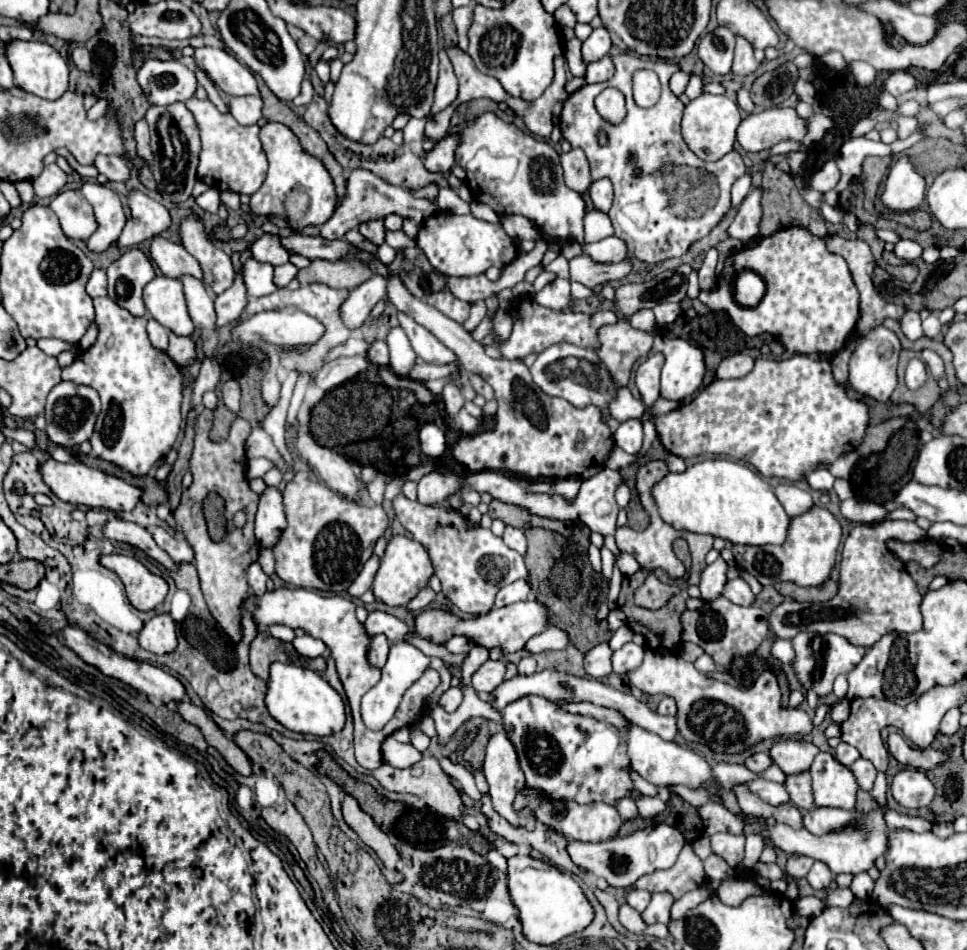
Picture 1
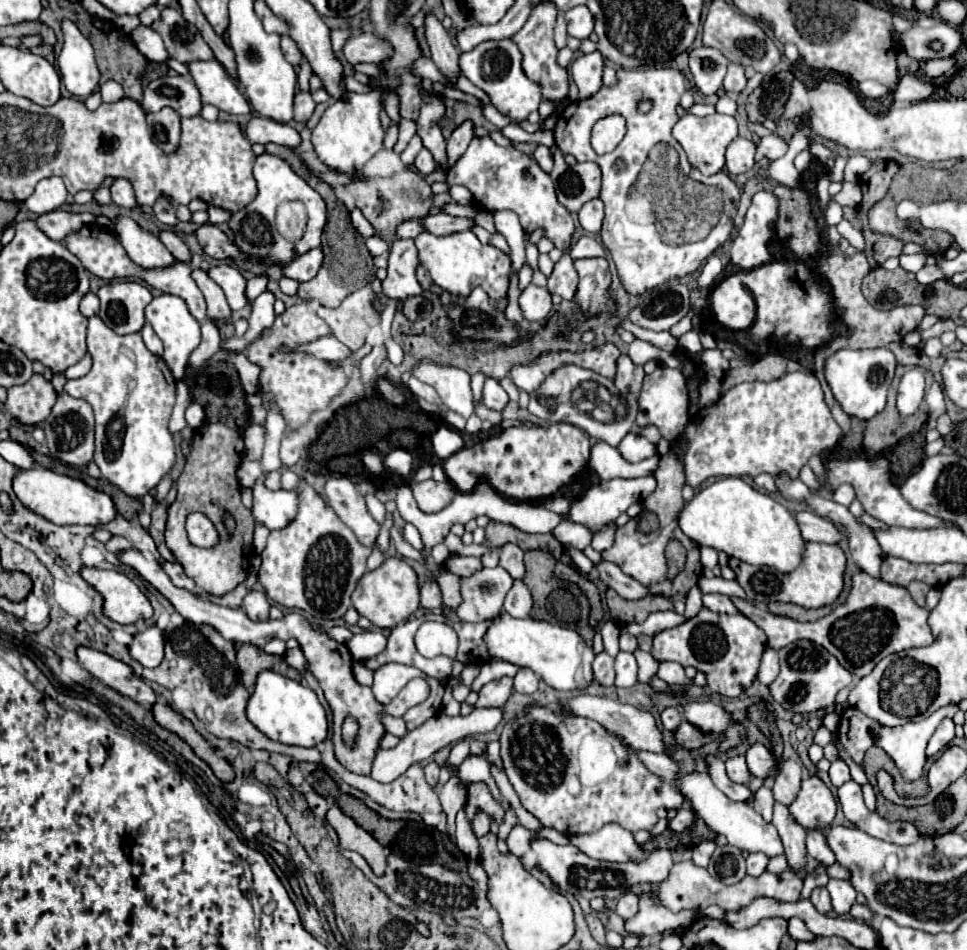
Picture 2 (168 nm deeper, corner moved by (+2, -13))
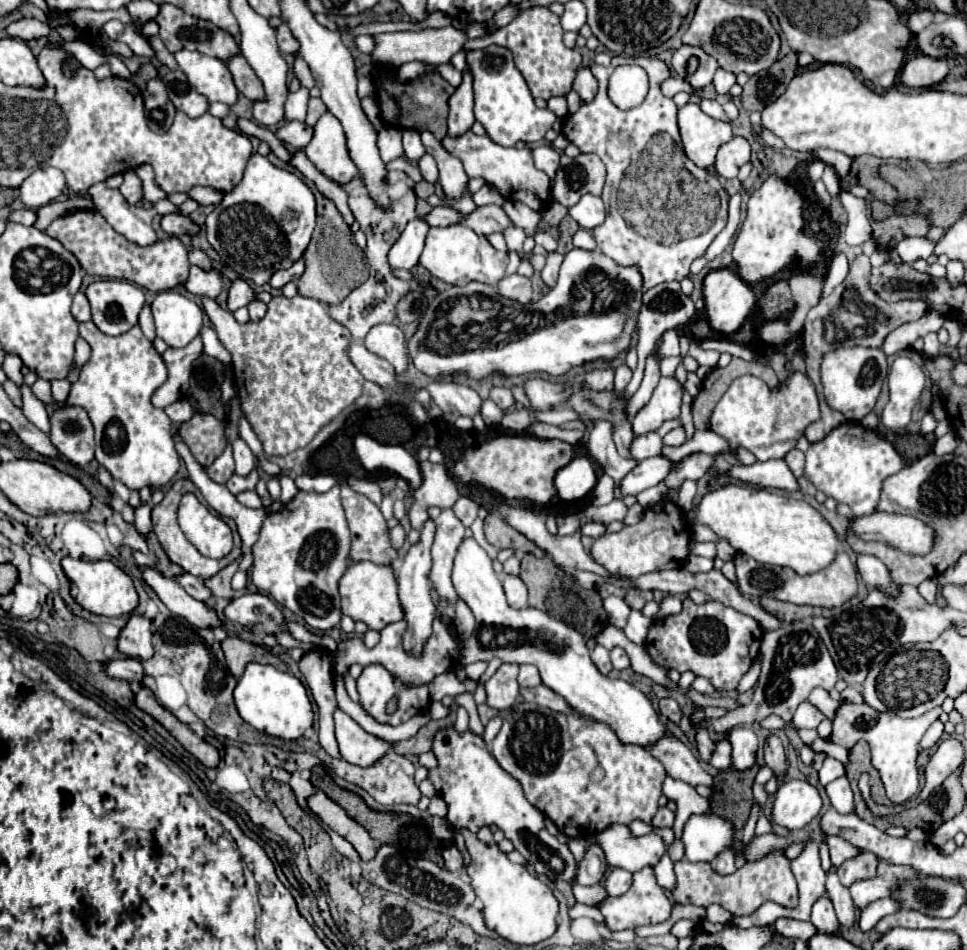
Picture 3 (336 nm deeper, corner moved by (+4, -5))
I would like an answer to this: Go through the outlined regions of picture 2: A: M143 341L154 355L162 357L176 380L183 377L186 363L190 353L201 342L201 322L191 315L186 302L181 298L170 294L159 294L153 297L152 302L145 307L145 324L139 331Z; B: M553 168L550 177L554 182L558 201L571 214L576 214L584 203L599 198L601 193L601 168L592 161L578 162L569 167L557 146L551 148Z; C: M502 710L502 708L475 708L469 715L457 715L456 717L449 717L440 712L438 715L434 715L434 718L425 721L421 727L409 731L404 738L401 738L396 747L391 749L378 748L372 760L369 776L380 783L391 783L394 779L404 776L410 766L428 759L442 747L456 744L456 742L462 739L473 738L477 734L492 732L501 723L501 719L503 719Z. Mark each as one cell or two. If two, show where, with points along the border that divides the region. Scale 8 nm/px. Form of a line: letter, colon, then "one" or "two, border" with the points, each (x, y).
A: two, border (145, 322), (149, 324), (163, 346), (161, 355)
B: one
C: one

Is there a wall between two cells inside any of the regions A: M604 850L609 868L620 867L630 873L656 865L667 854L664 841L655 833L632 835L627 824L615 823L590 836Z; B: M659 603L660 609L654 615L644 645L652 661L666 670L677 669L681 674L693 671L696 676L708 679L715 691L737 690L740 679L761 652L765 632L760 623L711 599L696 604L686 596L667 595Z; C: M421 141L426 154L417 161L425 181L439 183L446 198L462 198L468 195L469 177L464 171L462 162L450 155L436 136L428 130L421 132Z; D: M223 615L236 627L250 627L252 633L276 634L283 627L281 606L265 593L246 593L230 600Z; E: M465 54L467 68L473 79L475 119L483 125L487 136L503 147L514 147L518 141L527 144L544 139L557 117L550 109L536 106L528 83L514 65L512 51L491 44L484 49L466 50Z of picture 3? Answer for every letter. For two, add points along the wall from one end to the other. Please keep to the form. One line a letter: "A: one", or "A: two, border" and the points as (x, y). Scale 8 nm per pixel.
A: one
B: two, border (683, 597), (681, 609), (678, 612), (654, 620)
C: two, border (426, 153), (436, 163), (438, 169), (437, 181)
D: one
E: one

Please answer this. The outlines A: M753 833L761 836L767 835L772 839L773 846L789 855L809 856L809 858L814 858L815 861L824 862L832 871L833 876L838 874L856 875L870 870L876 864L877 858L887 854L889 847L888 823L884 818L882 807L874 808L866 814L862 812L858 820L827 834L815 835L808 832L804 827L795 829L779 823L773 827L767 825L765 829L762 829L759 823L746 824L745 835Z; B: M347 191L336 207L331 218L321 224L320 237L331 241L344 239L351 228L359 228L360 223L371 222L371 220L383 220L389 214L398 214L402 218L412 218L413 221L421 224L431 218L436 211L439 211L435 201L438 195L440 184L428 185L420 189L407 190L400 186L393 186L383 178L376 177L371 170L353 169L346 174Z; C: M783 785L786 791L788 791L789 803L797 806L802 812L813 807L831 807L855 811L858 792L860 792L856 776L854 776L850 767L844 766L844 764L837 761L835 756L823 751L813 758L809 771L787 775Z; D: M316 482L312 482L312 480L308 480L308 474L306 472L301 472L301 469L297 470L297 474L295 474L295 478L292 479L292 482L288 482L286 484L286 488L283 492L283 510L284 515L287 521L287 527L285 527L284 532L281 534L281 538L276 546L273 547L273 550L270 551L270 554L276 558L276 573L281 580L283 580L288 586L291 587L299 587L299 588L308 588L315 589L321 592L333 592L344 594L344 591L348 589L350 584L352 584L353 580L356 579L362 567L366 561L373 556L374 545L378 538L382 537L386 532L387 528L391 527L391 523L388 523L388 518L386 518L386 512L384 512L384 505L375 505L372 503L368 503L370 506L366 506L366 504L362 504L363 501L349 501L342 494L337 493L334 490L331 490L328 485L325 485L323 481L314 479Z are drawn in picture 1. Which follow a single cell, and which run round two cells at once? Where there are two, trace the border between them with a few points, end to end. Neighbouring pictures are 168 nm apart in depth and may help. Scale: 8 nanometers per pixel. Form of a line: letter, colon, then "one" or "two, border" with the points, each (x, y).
A: one
B: two, border (411, 191), (416, 197), (434, 201)
C: two, border (809, 771), (812, 789), (815, 806)
D: one

